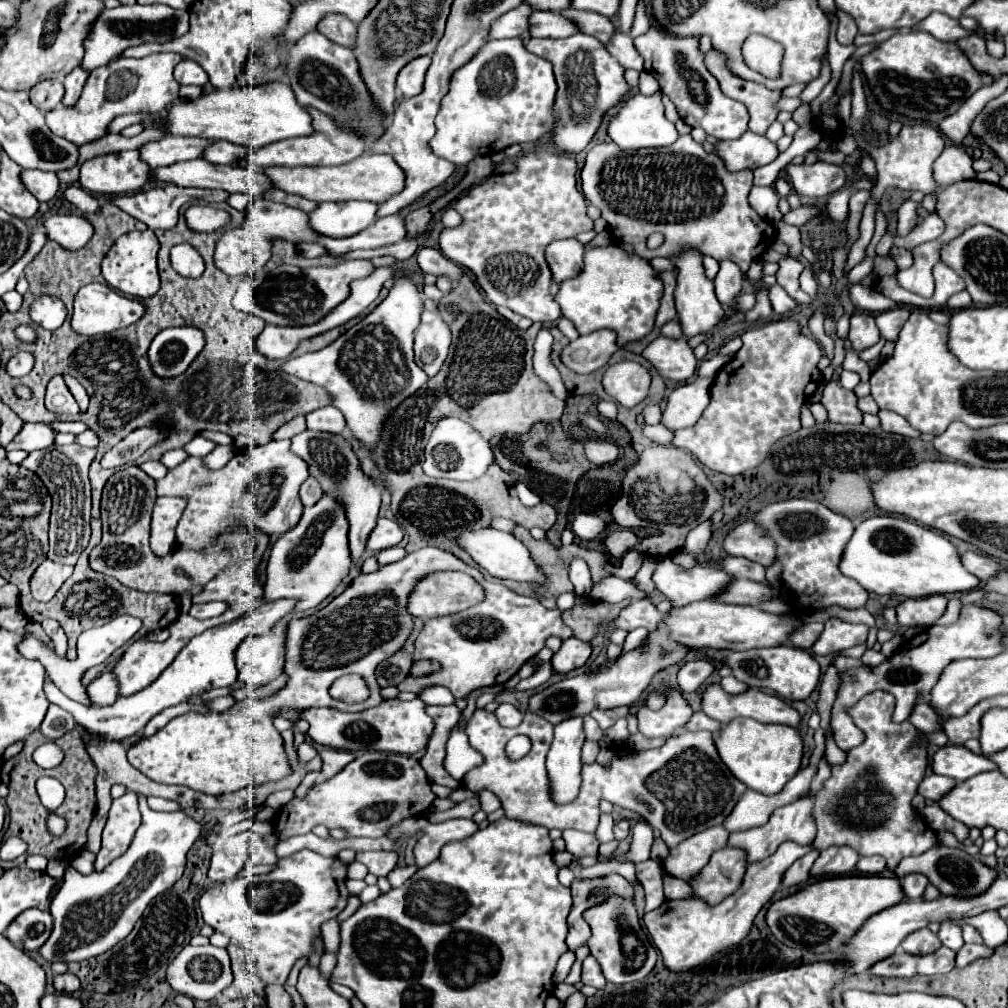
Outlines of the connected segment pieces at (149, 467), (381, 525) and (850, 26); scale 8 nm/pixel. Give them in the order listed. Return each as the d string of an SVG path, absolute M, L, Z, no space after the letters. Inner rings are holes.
M144 462L144 464L140 464L140 468L142 468L148 476L152 476L154 480L164 478L166 472L168 472L168 468L166 468L162 462Z
M378 518L378 524L372 530L366 548L372 550L372 552L380 552L384 548L390 548L390 546L400 544L400 540L402 540L402 528L394 520Z
M836 10L836 16L838 16L838 42L840 44L852 44L854 36L856 36L856 22L850 20L850 16L846 16L846 12L842 10Z

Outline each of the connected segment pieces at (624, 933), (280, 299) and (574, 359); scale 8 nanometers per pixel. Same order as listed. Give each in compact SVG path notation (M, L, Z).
M610 896L602 904L596 904L584 912L584 920L592 928L592 936L586 942L590 948L590 954L598 960L602 966L604 978L612 984L626 984L626 982L636 982L648 976L656 964L656 950L648 942L640 920L638 912L634 906L632 898L626 896Z
M348 260L336 266L308 268L300 272L296 266L278 266L270 272L258 272L240 282L234 296L234 308L254 314L276 326L308 326L320 322L332 308L342 304L350 294L350 282L370 276L374 270L370 260Z
M596 330L570 342L562 352L562 362L578 374L590 374L606 366L616 350L616 332Z

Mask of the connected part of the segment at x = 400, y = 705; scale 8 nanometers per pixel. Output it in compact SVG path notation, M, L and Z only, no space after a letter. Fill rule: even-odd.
M384 700L380 706L358 712L344 714L334 708L310 708L302 712L302 718L310 724L308 736L314 744L336 748L336 750L384 750L398 754L416 754L426 748L434 722L426 714L426 704L422 700Z

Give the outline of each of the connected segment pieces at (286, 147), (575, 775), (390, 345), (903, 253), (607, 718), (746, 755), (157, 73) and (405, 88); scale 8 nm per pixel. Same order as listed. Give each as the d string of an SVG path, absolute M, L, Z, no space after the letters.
M308 108L308 112L314 118L314 134L306 136L306 138L288 138L288 140L280 140L274 144L268 144L260 150L256 150L252 154L252 164L258 170L264 170L268 166L338 166L338 164L346 164L354 158L358 158L364 152L364 138L358 134L352 134L344 128L340 128L330 116Z
M570 718L554 728L554 742L548 752L546 770L550 778L550 794L556 804L570 804L580 790L580 748L584 744L582 718Z
M396 278L396 286L386 300L336 342L282 364L284 372L314 382L332 396L332 406L336 406L348 422L344 438L356 442L352 446L356 448L356 456L360 456L360 468L364 468L366 476L376 480L380 490L386 490L386 482L372 464L372 448L376 440L380 440L380 428L384 428L388 412L394 412L412 392L428 382L424 370L416 366L412 350L414 332L420 326L420 312L424 312L424 300L418 288L408 278Z
M893 247L890 255L895 260L900 270L909 268L913 264L913 255L910 250Z
M620 706L620 708L614 708L614 710L594 710L590 716L596 718L596 722L600 724L602 730L608 730L618 718L626 716L628 714L628 706Z
M736 718L726 724L716 738L716 748L730 772L748 788L762 794L776 794L796 776L802 764L802 738L798 730L780 724L762 724L752 718Z
M160 52L150 54L144 58L116 58L108 64L94 68L84 84L82 96L74 106L60 106L52 112L46 112L46 124L48 128L82 146L88 142L94 142L108 134L108 124L120 116L130 112L162 112L168 104L178 100L178 84L172 76L174 66L182 60L180 54L174 52Z
M418 56L416 60L410 60L398 74L396 84L402 90L402 94L406 98L416 96L422 92L422 84L424 84L424 74L430 66L430 56Z

